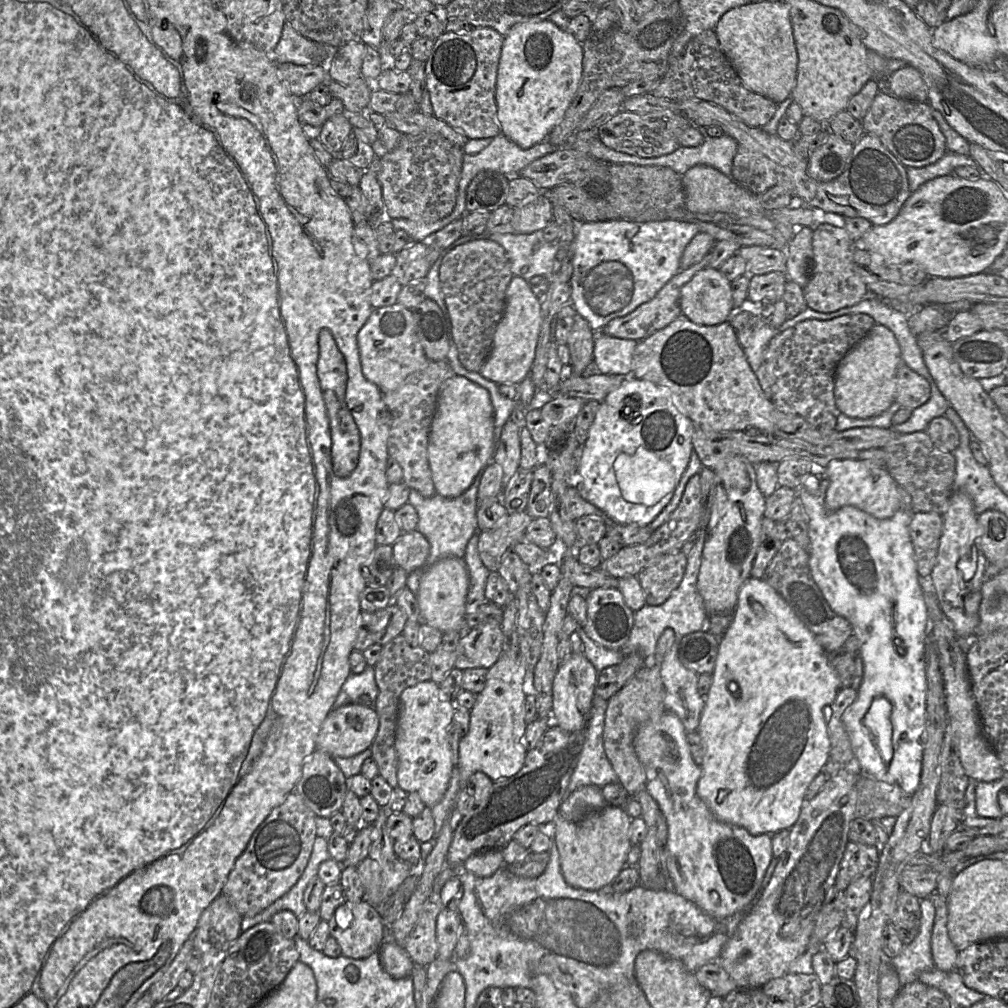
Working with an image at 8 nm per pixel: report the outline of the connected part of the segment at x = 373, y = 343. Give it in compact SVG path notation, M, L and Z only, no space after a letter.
M398 302L373 309L367 322L358 332L357 343L362 372L368 381L379 388L381 393L396 390L430 361L425 356L419 340L412 310Z

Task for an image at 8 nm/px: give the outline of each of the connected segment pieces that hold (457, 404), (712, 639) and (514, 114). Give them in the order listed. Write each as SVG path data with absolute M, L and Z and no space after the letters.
M462 376L445 380L438 392L428 442L428 461L436 494L446 498L463 494L492 461L494 450L494 408L489 392Z
M697 631L686 634L680 640L680 662L697 674L712 675L719 651L720 638L709 632Z
M548 20L516 24L504 37L495 100L503 135L522 149L543 142L563 118L583 73L583 48L571 34Z

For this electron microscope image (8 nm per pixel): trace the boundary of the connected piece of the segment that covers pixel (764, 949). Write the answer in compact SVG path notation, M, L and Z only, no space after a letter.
M855 759L854 764L842 766L836 775L828 776L825 785L822 787L820 792L814 798L812 798L809 801L805 801L804 798L804 804L800 811L799 817L795 822L795 824L790 828L788 847L786 851L778 858L778 863L775 866L775 869L767 886L765 887L765 889L760 889L757 896L755 897L755 900L753 901L753 904L747 909L746 914L736 927L734 933L722 948L718 959L715 960L719 961L721 967L728 973L730 978L735 982L737 989L758 988L773 979L785 975L786 973L788 973L790 964L796 958L798 958L807 951L817 916L823 906L823 903L825 901L828 892L835 885L835 880L840 870L840 863L842 861L846 845L849 841L848 835L850 830L850 824L855 818L855 809L857 801L856 782L858 779L859 772L860 767Z

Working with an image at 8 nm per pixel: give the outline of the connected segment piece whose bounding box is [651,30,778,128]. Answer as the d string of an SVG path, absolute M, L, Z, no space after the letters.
M705 30L687 43L683 54L668 65L666 75L651 94L675 102L698 98L722 107L735 118L754 128L765 126L774 116L778 105L743 85L723 53L714 30Z

